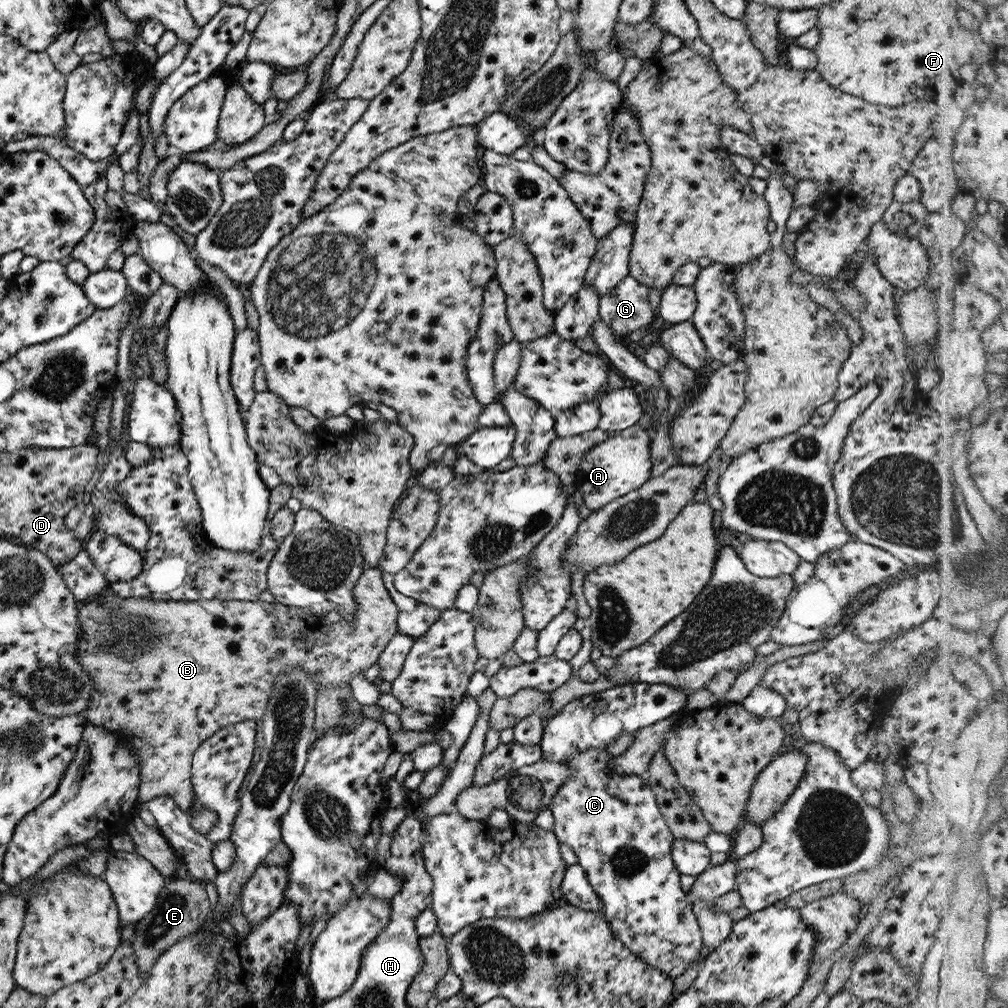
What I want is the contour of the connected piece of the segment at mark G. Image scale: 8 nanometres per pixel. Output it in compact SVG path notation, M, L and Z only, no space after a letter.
M627 275L609 292L599 297L599 318L614 336L629 334L652 323L652 309L647 296L648 287Z

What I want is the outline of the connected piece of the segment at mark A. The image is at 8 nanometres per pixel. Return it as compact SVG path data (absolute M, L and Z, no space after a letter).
M634 424L625 430L615 432L602 440L599 444L594 444L581 459L576 470L575 487L580 488L582 502L585 507L593 512L601 510L605 504L624 496L625 494L637 490L648 478L651 470L650 459L650 438L640 425Z

